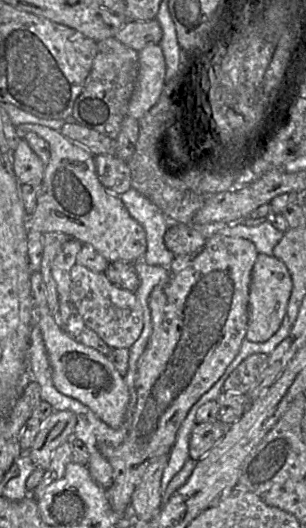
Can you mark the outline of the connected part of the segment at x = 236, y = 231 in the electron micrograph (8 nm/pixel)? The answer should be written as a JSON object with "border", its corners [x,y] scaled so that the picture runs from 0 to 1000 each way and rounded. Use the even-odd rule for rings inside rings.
{"border":[[[869,419],[843,428],[768,426],[722,434],[706,443],[807,453],[827,458],[846,481],[889,483],[895,468],[922,453],[928,441]]]}

